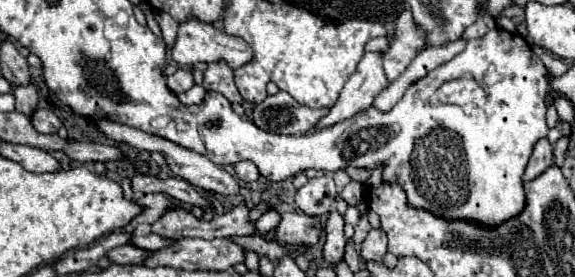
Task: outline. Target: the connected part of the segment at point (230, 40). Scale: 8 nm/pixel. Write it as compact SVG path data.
M188 17L184 23L178 25L178 35L176 35L176 41L174 41L174 47L172 47L172 59L180 65L194 65L198 61L214 63L214 61L226 59L226 63L232 69L238 69L238 67L246 65L252 59L252 49L244 39L226 35L224 31L220 31L214 25L204 23L196 17Z

